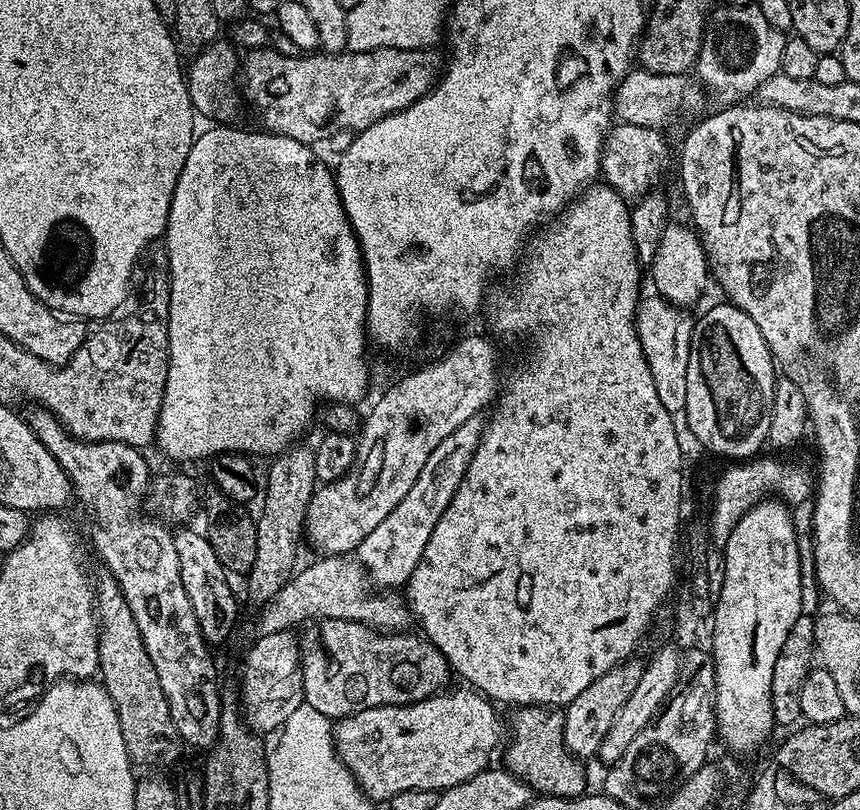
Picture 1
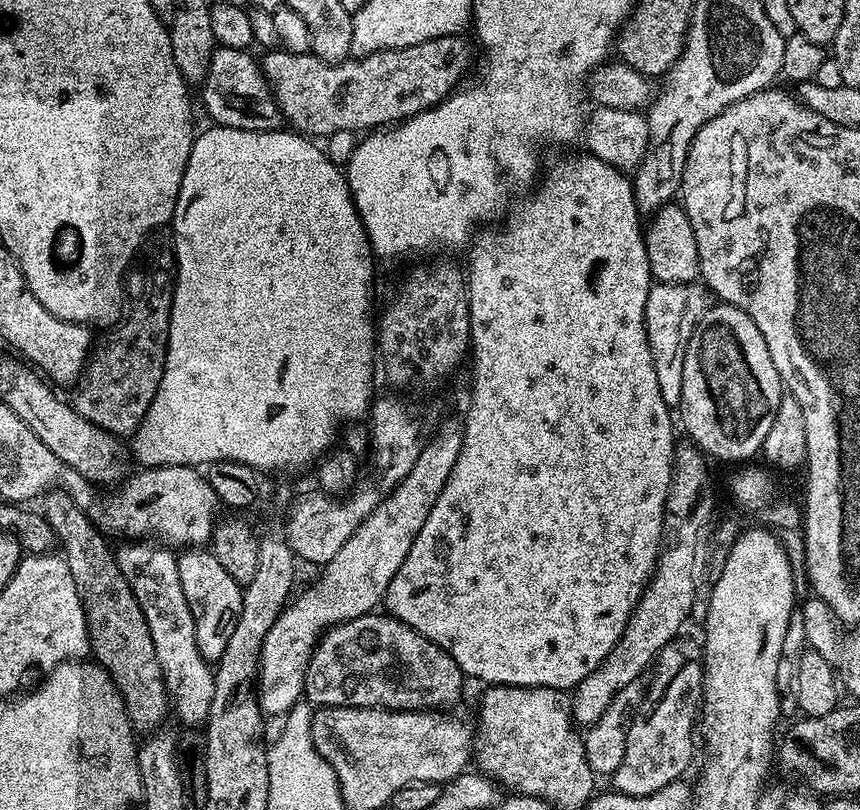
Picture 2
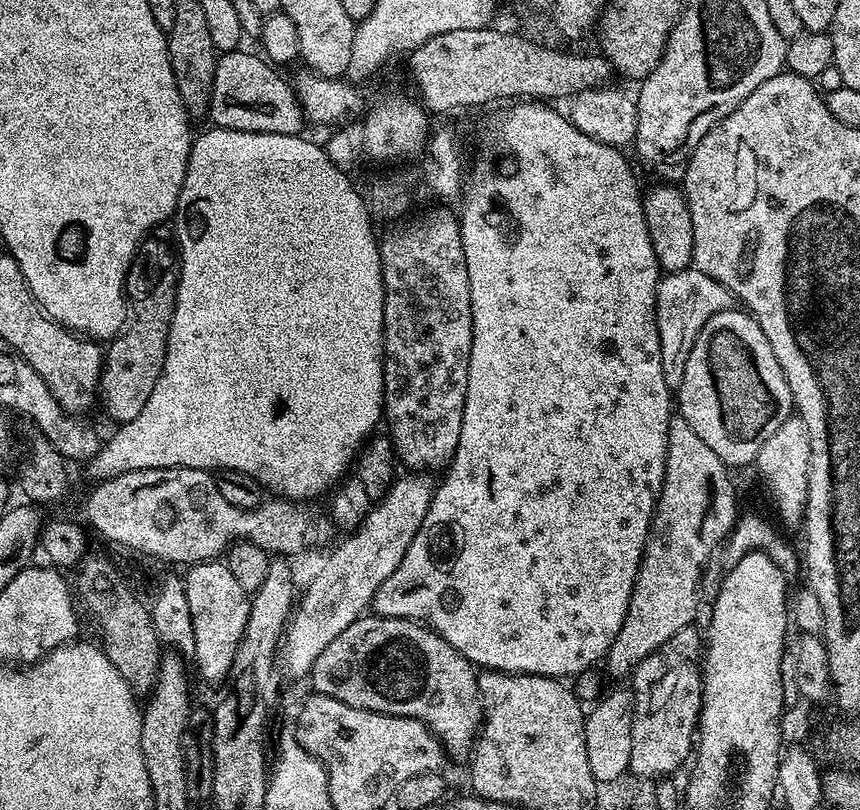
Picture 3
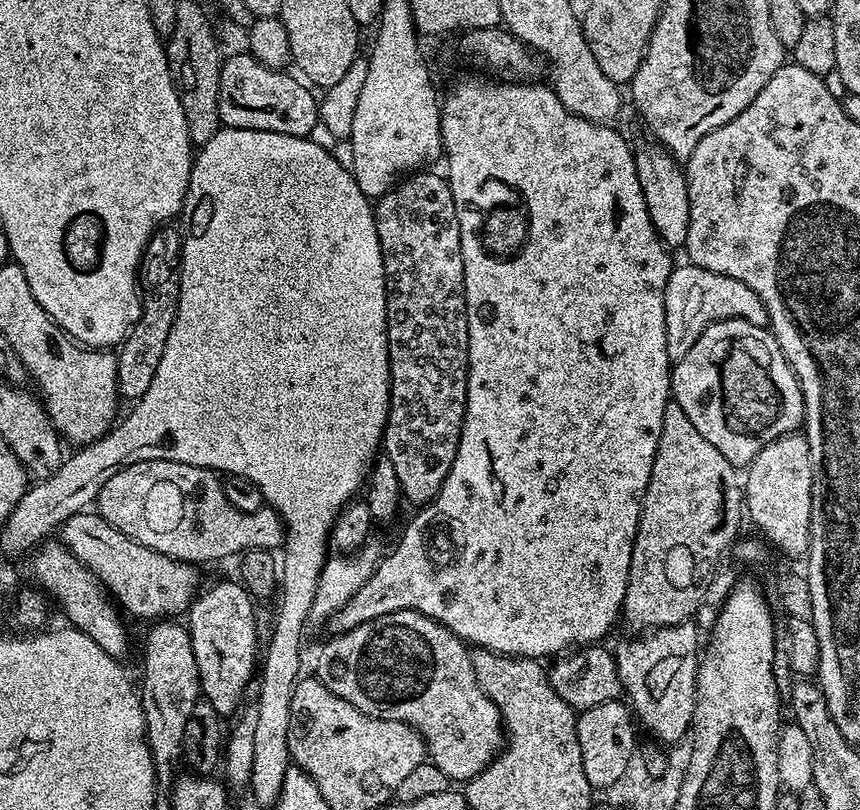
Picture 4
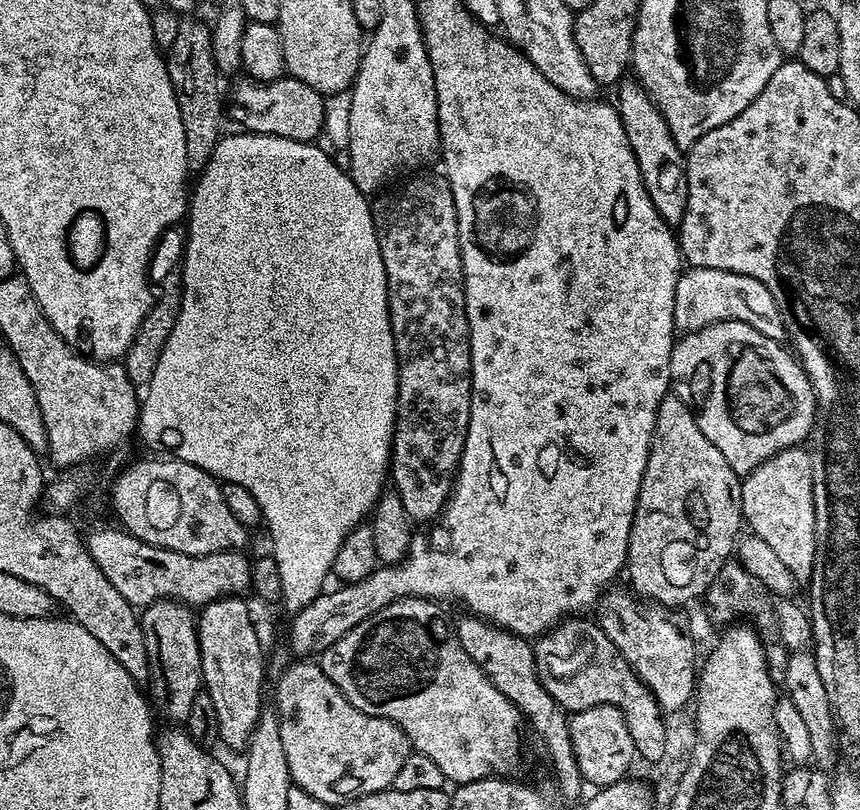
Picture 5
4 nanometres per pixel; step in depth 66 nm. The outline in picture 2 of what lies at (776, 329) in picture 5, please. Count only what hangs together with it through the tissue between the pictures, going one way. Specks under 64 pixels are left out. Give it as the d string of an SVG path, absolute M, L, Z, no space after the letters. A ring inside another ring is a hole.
M653 283L650 294L646 298L646 334L650 354L654 354L654 370L658 373L658 390L662 390L662 398L668 403L669 409L680 407L682 398L682 366L686 366L686 350L698 322L708 312L710 307L710 293L703 283L690 284L658 284Z

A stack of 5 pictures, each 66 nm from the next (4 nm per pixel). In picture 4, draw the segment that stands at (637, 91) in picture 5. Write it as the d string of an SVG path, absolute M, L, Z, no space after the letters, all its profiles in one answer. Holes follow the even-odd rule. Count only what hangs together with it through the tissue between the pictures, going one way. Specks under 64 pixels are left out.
M648 138L640 145L638 143L635 145L634 155L638 182L646 198L646 210L650 214L650 222L658 238L667 244L669 249L683 249L686 234L690 234L690 190L681 161L674 159L669 152Z

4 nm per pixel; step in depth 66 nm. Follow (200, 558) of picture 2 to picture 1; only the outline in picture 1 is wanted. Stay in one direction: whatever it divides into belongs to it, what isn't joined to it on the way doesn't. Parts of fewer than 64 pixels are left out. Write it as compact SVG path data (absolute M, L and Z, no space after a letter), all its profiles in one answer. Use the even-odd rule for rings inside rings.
M180 526L174 532L174 550L178 553L178 570L182 570L182 586L186 586L186 594L190 597L190 606L194 606L194 618L198 618L198 630L204 635L209 645L216 646L227 638L236 622L236 596L232 593L229 573L224 571L222 562L218 562L218 554L214 554L214 546L210 546L207 535L203 531L195 532L192 526Z

